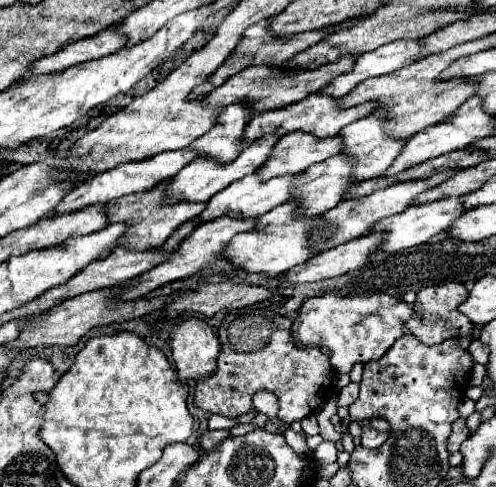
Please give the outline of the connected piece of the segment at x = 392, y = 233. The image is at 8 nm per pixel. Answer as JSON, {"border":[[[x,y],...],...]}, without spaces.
{"border":[[[460,197],[456,199],[438,199],[436,203],[422,203],[422,205],[410,205],[406,211],[402,211],[400,215],[392,215],[388,219],[382,219],[380,223],[376,223],[376,227],[372,231],[386,231],[384,243],[380,249],[384,251],[404,251],[408,247],[414,245],[422,245],[422,243],[434,243],[446,237],[448,227],[460,217],[464,215],[464,207],[460,207]]]}

